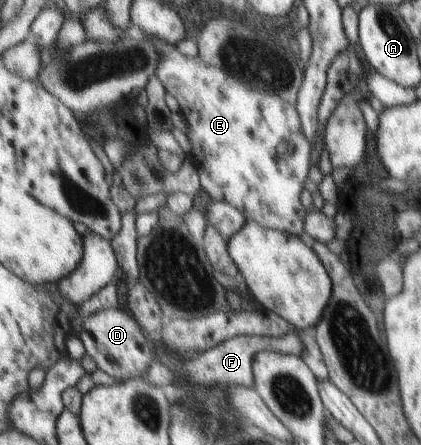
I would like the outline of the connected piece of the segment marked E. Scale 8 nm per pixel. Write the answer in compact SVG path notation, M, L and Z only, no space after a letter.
M149 36L149 40L159 52L159 65L157 66L156 76L162 82L163 87L167 92L171 92L176 96L180 103L181 110L187 120L192 122L192 126L188 126L187 136L190 138L192 148L190 154L194 154L192 163L197 168L202 180L202 185L205 187L205 191L210 196L212 202L224 202L233 205L236 209L239 209L247 221L254 221L263 225L267 229L276 229L280 232L285 232L294 236L300 236L304 234L304 218L306 218L306 210L300 202L300 192L304 190L304 182L308 178L308 170L310 170L310 144L308 140L304 138L302 134L302 126L300 126L300 118L298 118L298 112L296 112L296 106L294 104L288 104L284 102L280 96L276 98L276 94L268 94L268 92L258 92L258 90L252 90L248 86L244 85L238 80L234 80L224 70L205 65L198 57L186 58L177 49L176 46L170 43L161 41L160 39L154 39Z

